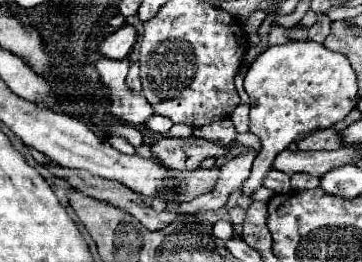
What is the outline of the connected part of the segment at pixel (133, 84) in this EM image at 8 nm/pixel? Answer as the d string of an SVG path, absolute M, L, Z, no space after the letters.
M138 61L134 65L130 65L130 71L128 71L128 77L126 77L126 85L130 91L134 93L140 93L140 75L138 75Z

